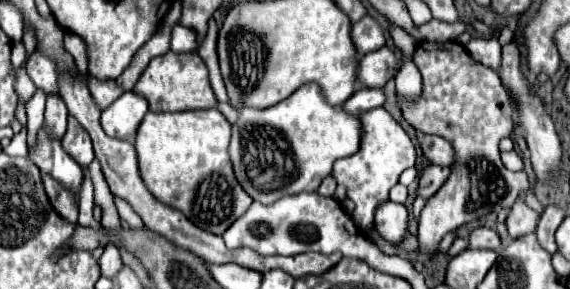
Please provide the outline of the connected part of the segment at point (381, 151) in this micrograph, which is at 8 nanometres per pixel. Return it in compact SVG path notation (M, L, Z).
M378 106L378 110L368 110L366 114L360 114L360 122L362 122L362 142L360 142L360 148L354 156L350 158L340 158L334 162L334 170L332 170L332 176L338 180L338 184L344 184L346 186L346 192L348 192L348 198L356 204L356 212L352 212L352 220L354 224L366 232L374 226L374 210L388 200L388 192L390 188L398 182L398 176L406 170L406 168L412 168L414 162L416 162L416 148L412 144L412 140L408 138L408 134L404 132L404 128L390 116L390 112L382 106Z

